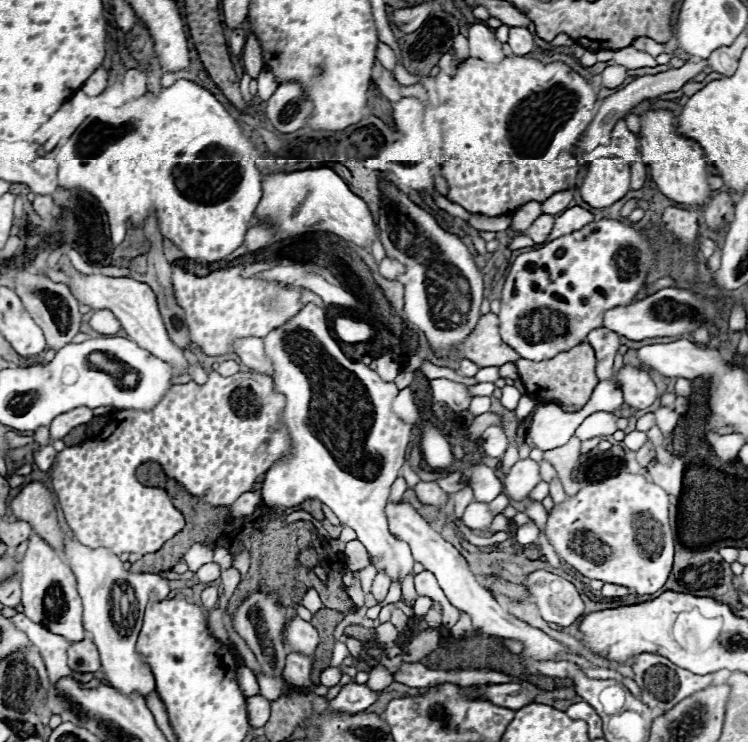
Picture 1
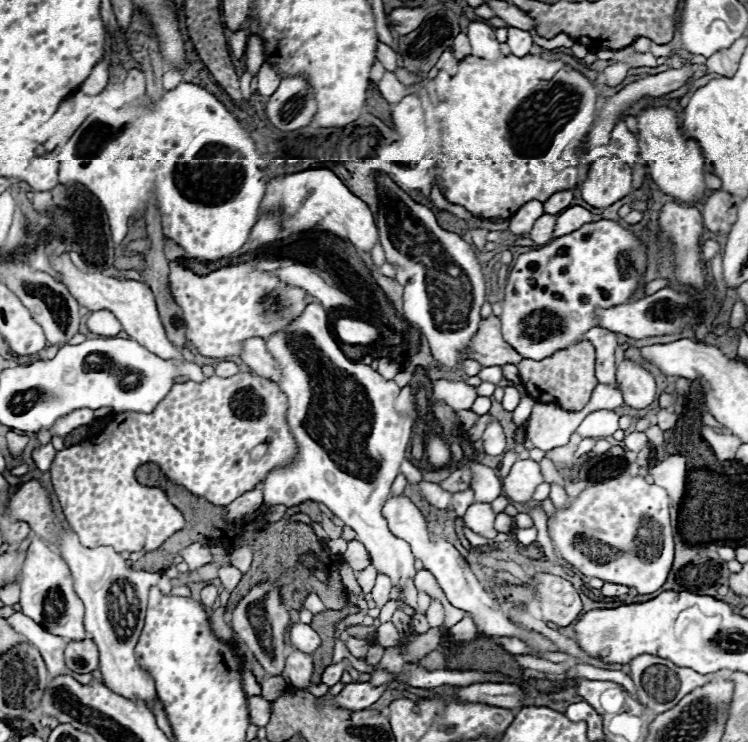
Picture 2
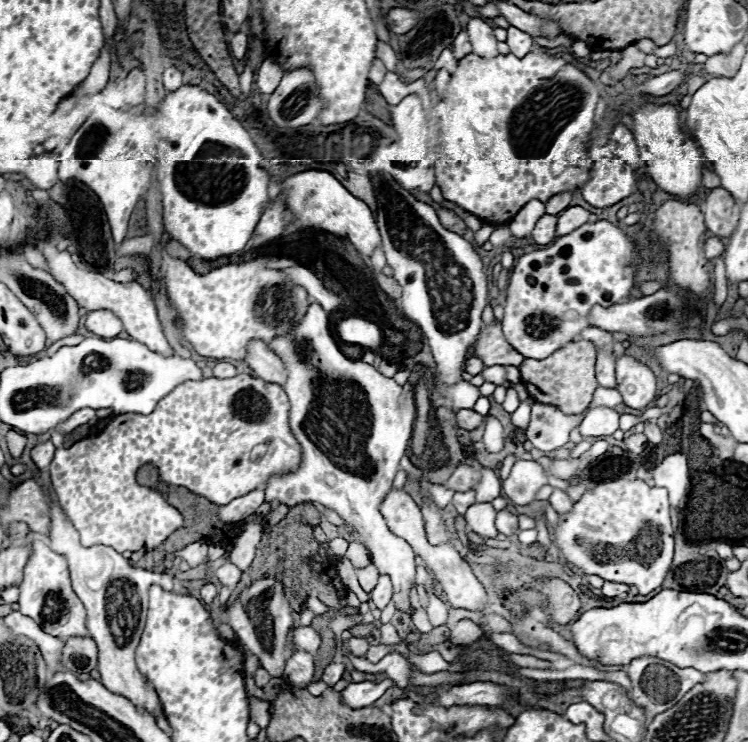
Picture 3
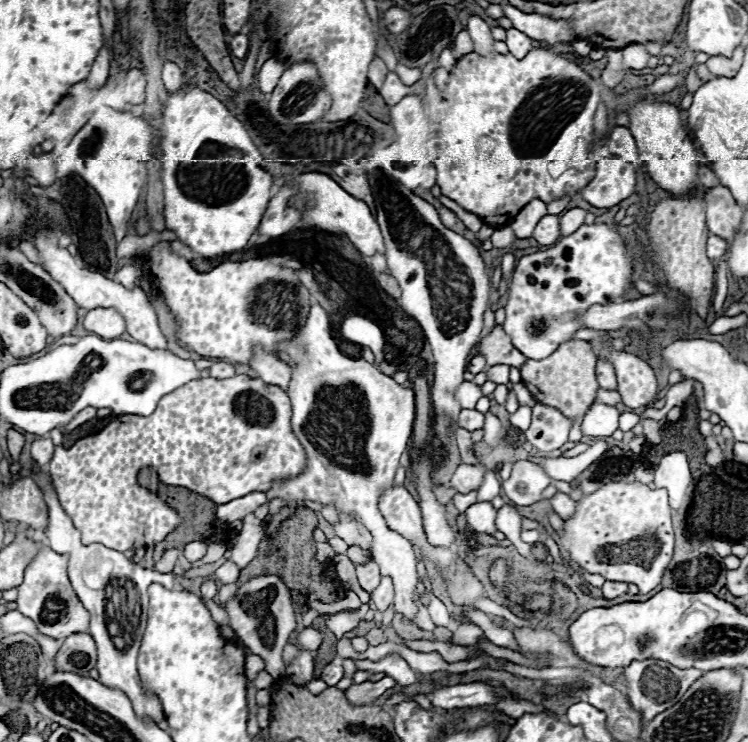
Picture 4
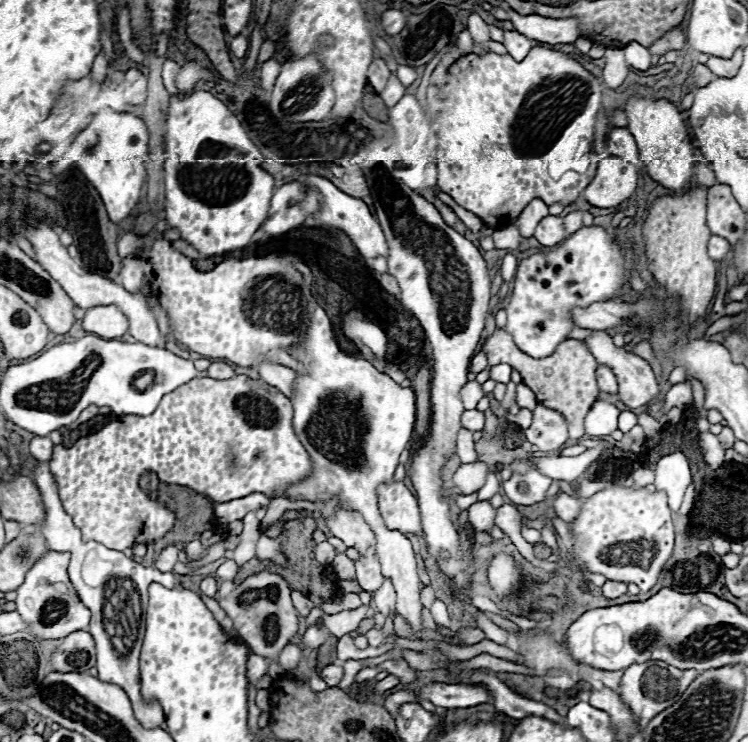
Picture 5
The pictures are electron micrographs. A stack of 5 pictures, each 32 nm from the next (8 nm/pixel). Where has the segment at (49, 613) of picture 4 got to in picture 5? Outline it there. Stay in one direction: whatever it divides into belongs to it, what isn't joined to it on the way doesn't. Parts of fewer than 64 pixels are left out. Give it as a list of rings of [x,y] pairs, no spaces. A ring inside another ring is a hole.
[[[46,550],[28,570],[24,584],[16,590],[18,592],[18,598],[14,600],[18,606],[16,610],[26,622],[32,624],[32,632],[38,638],[58,640],[58,638],[66,638],[70,632],[88,630],[90,610],[80,602],[74,586],[68,580],[68,572],[66,572],[68,562],[70,562],[70,554]]]

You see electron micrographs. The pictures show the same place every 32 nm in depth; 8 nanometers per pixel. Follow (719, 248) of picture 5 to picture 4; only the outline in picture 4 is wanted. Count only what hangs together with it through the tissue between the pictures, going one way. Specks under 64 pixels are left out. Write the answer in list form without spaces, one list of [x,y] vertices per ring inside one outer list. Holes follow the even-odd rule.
[[[710,236],[708,244],[706,244],[706,254],[710,260],[718,260],[726,254],[726,248],[728,248],[728,244],[720,236]]]

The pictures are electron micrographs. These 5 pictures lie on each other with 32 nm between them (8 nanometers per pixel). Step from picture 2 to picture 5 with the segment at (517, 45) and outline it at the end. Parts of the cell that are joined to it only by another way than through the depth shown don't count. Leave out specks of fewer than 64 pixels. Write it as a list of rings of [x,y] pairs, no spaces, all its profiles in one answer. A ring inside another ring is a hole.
[[[506,30],[504,32],[504,46],[508,48],[508,54],[514,58],[514,60],[522,60],[530,48],[532,48],[532,40],[526,38],[524,34],[516,32],[516,30]]]

